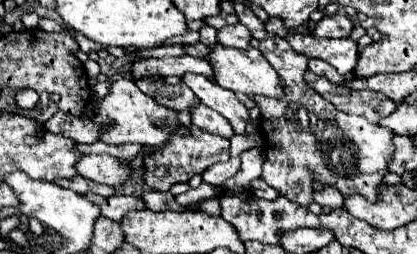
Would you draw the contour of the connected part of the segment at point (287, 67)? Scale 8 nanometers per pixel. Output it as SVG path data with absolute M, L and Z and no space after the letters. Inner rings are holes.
M273 37L261 41L259 51L279 71L287 87L287 99L255 99L261 109L261 133L267 141L267 155L261 179L301 207L313 201L313 179L335 187L343 197L361 195L367 201L379 201L379 187L389 173L389 163L395 153L395 133L387 127L373 125L361 115L349 115L335 109L327 99L307 85L307 55L289 47L287 39Z

